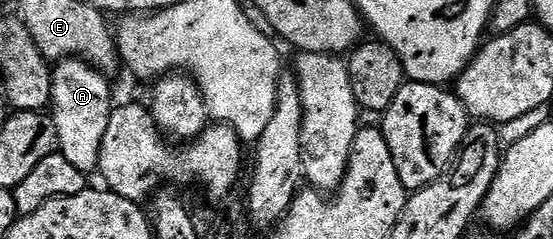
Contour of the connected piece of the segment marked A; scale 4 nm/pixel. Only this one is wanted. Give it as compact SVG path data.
M62 59L52 68L52 73L51 114L57 130L57 151L67 157L75 169L96 172L103 133L107 133L109 119L115 110L113 95L109 92L110 80L82 59Z

